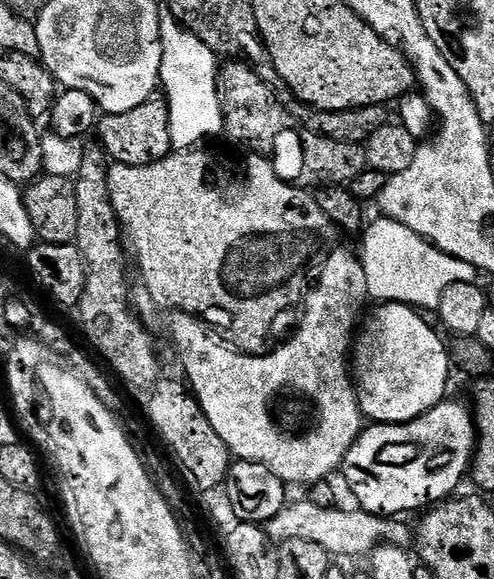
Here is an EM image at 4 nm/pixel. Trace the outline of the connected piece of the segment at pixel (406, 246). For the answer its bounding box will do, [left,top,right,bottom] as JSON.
[360,217,478,310]

